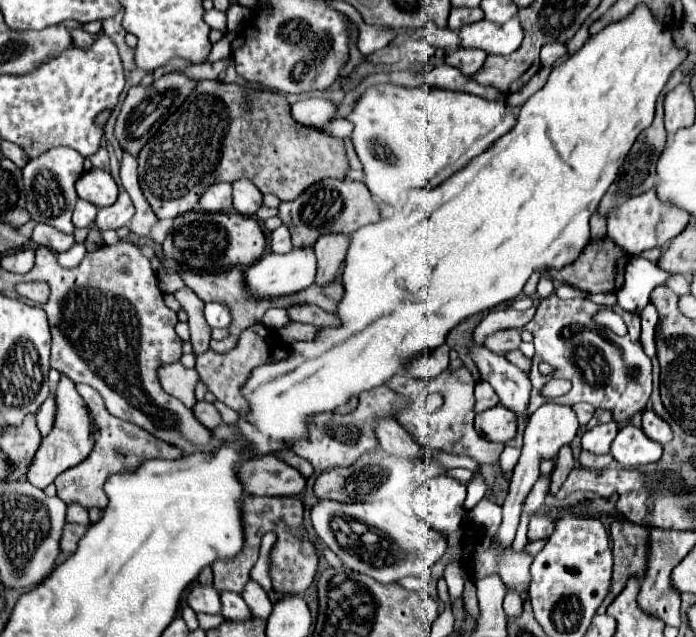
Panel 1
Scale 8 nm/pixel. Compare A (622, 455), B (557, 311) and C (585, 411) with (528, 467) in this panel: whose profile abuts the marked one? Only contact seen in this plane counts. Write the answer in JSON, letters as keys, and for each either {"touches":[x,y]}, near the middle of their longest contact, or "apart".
{"A":"apart","B":{"touches":[550,403]},"C":{"touches":[575,414]}}

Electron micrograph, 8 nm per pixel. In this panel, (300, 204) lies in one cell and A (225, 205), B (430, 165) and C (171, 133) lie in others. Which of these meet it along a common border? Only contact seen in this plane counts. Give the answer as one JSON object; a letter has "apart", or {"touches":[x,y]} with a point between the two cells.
{"A":"apart","B":{"touches":[368,189]},"C":{"touches":[312,184]}}

